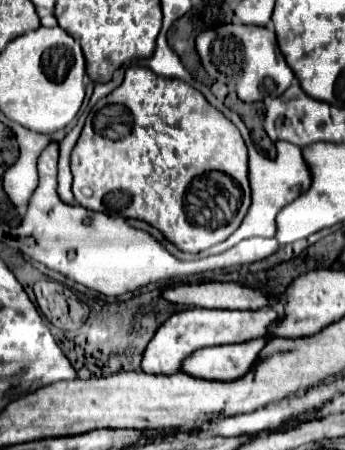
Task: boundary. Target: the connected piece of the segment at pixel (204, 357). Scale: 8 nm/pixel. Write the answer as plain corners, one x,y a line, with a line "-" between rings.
253,339
241,345
221,345
199,349
191,357
187,357
181,365
181,371
209,381
233,381
235,377
243,377
259,351
267,345
267,339

